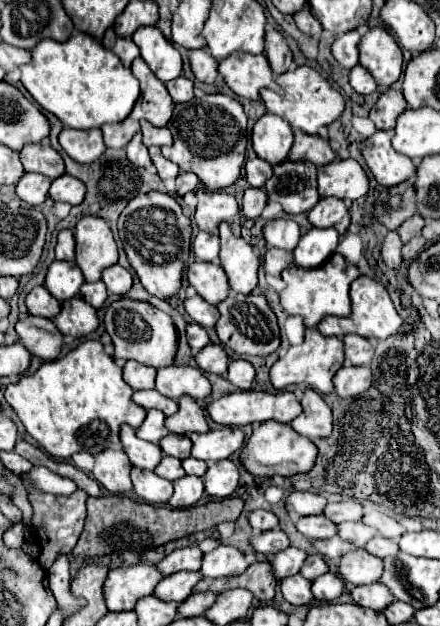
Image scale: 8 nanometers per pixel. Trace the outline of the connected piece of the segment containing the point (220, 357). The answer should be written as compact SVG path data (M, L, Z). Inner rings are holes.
M205 345L197 355L195 355L195 361L199 365L201 371L207 371L207 373L217 373L217 375L223 375L227 371L227 353L223 351L221 345Z

